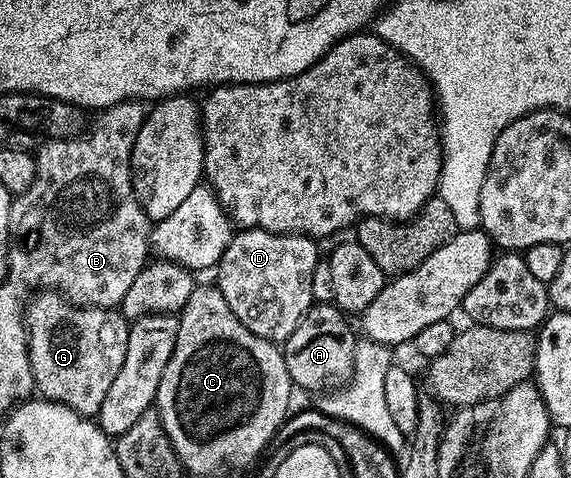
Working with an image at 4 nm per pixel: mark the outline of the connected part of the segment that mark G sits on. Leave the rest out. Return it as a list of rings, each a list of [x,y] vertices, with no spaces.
[[[41,290],[30,299],[25,310],[25,326],[29,338],[29,361],[36,391],[44,399],[54,400],[57,404],[75,410],[80,416],[96,417],[103,398],[107,398],[107,389],[119,369],[123,358],[127,358],[127,338],[130,321],[112,308],[83,308],[73,304],[56,290]]]

